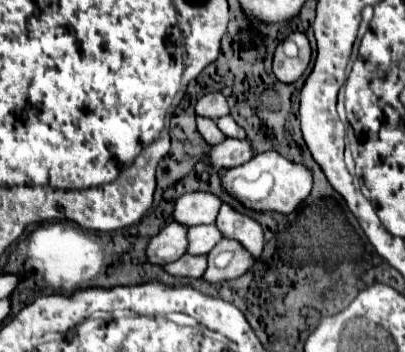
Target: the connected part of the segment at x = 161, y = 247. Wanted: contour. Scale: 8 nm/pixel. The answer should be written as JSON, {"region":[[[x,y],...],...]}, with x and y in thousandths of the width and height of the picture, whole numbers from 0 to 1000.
{"region":[[[430,631],[405,642],[360,699],[365,744],[385,756],[405,756],[459,722],[459,699],[464,699],[459,659],[464,648],[449,648],[444,636]]]}

